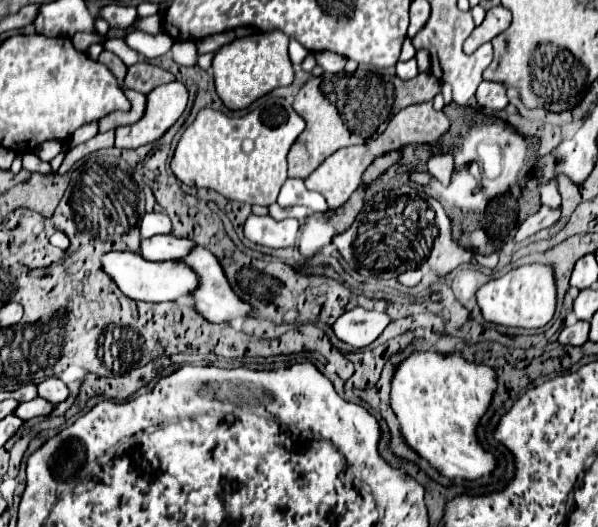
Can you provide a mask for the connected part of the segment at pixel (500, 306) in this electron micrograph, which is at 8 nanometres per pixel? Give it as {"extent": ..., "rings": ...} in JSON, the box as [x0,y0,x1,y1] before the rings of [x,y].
{"extent":[477,264,557,328],"rings":[[[527,264],[509,270],[501,278],[489,280],[477,292],[483,318],[493,324],[517,328],[541,328],[555,316],[557,308],[557,278],[555,268],[547,264]]]}

